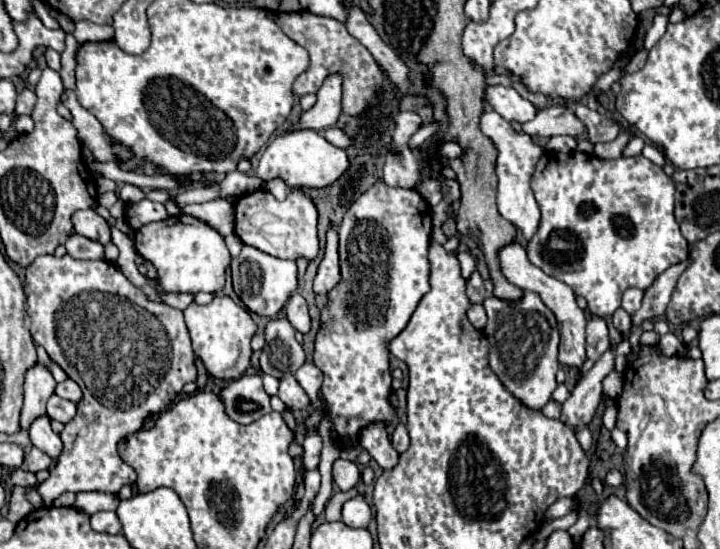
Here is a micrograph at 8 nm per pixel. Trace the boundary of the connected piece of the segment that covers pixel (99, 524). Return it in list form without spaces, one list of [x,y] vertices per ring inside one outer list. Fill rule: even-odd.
[[[99,511],[91,515],[91,527],[95,531],[103,531],[103,533],[121,533],[121,523],[117,519],[115,511]]]

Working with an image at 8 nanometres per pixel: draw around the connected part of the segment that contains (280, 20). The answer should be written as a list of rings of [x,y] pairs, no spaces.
[[[267,11],[267,17],[271,17],[289,39],[293,39],[295,43],[305,47],[311,55],[309,69],[305,73],[301,73],[293,83],[295,95],[303,97],[307,93],[317,93],[323,79],[337,71],[343,75],[343,111],[349,115],[359,115],[359,111],[363,111],[363,107],[367,107],[367,103],[375,95],[375,87],[379,87],[379,79],[383,79],[383,73],[381,73],[379,65],[375,63],[373,55],[355,37],[349,35],[349,31],[343,23],[339,23],[335,19],[311,15],[309,11],[297,11],[297,13],[277,11],[271,15]]]

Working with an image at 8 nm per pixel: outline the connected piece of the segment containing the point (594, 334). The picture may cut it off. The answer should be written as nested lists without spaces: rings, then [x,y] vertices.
[[[591,315],[587,323],[587,367],[591,367],[591,363],[595,363],[595,359],[599,359],[603,351],[607,351],[607,347],[609,347],[607,323],[603,317]]]

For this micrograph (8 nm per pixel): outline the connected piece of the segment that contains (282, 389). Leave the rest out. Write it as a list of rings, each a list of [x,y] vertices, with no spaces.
[[[291,373],[279,379],[279,399],[289,409],[307,409],[311,405],[309,395],[303,391],[303,387],[297,383],[297,379]]]

